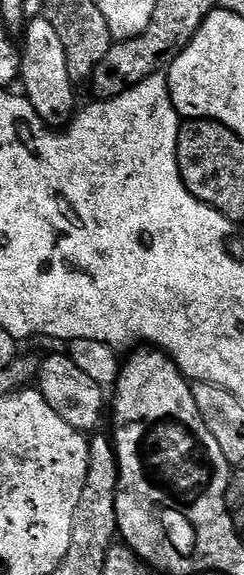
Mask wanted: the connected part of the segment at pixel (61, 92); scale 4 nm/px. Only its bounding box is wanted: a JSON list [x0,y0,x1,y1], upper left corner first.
[20,18,76,126]

